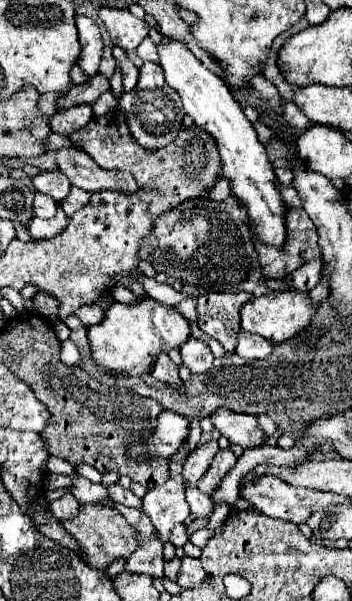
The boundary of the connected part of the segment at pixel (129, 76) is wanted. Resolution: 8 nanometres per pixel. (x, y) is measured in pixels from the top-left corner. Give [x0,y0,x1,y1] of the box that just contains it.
[112,46,138,92]

